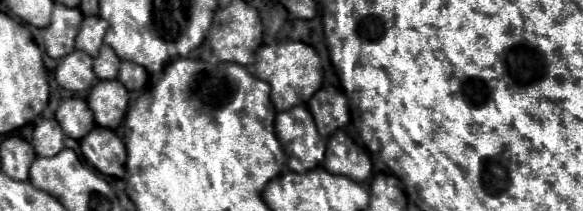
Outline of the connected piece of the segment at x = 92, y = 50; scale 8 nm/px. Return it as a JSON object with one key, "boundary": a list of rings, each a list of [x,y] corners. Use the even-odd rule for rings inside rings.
{"boundary":[[[87,16],[75,38],[75,48],[85,50],[89,56],[95,58],[103,46],[107,28],[109,28],[109,22],[105,22],[101,16]]]}

